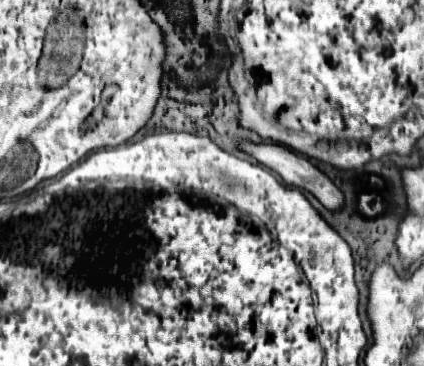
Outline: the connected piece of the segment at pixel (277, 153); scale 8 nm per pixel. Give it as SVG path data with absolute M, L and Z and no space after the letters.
M241 138L237 144L239 144L239 150L241 150L241 152L253 156L259 164L263 164L263 166L267 166L269 170L277 172L277 174L283 178L283 182L285 182L287 186L299 186L299 188L303 188L303 190L309 190L309 192L311 192L325 208L329 208L329 210L341 208L341 204L343 204L343 194L337 190L337 186L335 186L311 160L307 160L307 158L303 158L303 156L297 156L295 152L291 152L289 148L285 148L285 146L281 146L281 144L251 142L251 140L247 140L247 138Z

